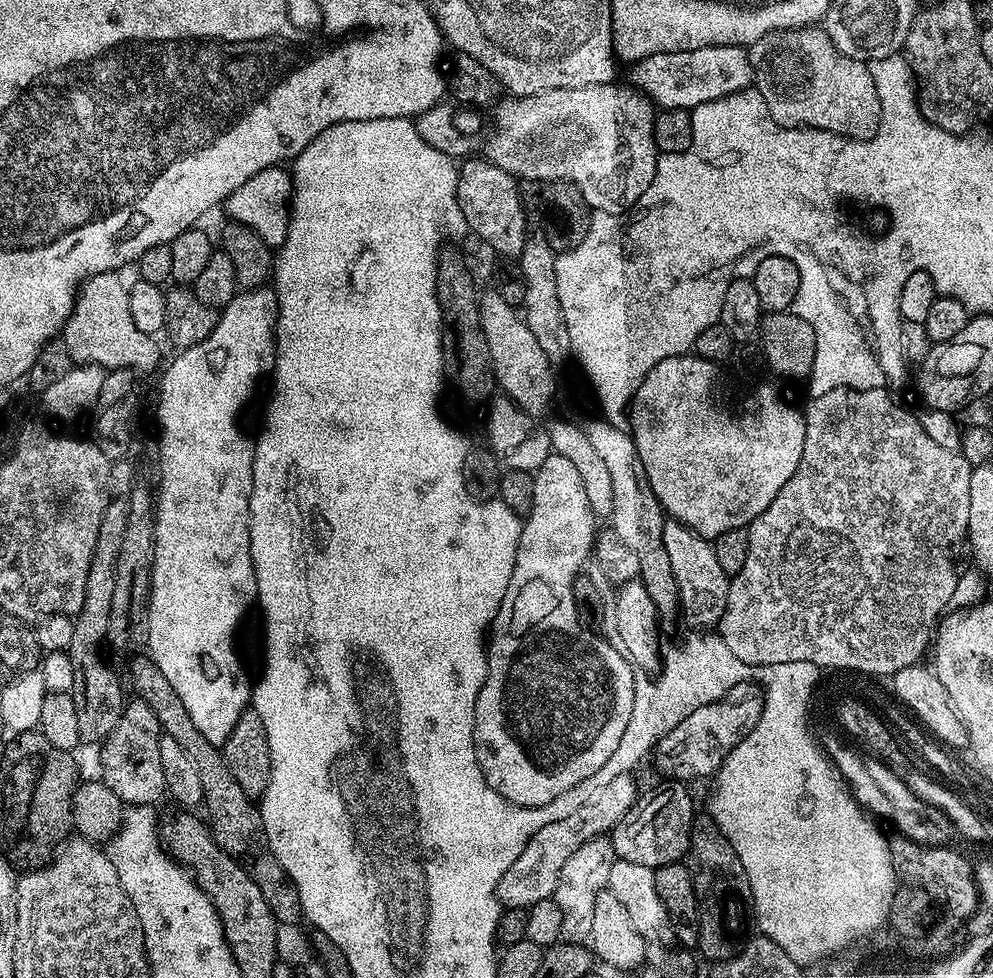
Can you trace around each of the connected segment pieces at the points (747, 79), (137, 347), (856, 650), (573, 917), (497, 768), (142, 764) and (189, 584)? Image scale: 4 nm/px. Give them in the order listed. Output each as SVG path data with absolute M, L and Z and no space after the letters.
M702 46L698 50L659 52L635 61L631 65L627 83L637 92L648 97L657 109L693 109L730 94L747 92L753 87L752 67L748 48L730 46Z
M103 272L84 281L70 318L64 323L62 342L73 365L96 364L105 370L126 368L136 374L152 372L160 360L156 340L135 326L131 317L129 289L118 277L116 272Z
M837 388L836 390L826 390L826 394L818 394L811 397L807 401L809 403L808 408L805 407L803 409L804 421L806 422L806 446L802 450L802 462L798 462L798 470L794 470L790 482L786 482L786 486L782 486L782 490L778 490L774 502L770 502L770 506L766 506L766 510L762 510L762 514L758 514L758 518L748 525L746 529L748 534L746 566L742 566L742 570L738 570L729 579L726 608L718 625L718 635L721 640L726 642L726 646L730 646L730 651L734 653L734 658L742 658L742 662L751 664L753 669L759 670L765 666L785 664L786 662L810 662L815 668L821 670L827 670L827 668L845 668L848 672L865 672L868 676L890 678L898 670L906 670L906 666L921 663L925 659L923 657L924 651L927 648L929 651L930 645L934 640L934 633L937 631L942 617L949 611L958 579L956 564L952 561L952 547L959 542L960 536L962 540L962 538L968 535L968 523L970 522L970 474L972 473L973 466L960 452L951 452L942 446L938 446L938 442L934 442L934 438L930 438L930 434L926 434L926 430L922 430L919 415L915 411L913 413L907 412L898 401L891 400L888 396L891 395L885 390Z
M611 835L592 838L579 847L570 858L558 876L554 895L558 910L562 910L561 941L570 944L584 944L590 934L590 925L594 919L594 901L598 894L608 887L610 866L616 861L616 851L612 845Z
M555 454L548 456L542 466L538 466L533 475L534 506L530 506L530 514L523 517L518 542L518 554L514 562L514 574L510 574L510 586L506 586L506 598L502 598L502 606L492 619L490 635L486 640L488 650L488 673L486 682L478 694L478 702L474 706L474 746L476 761L490 786L502 798L514 802L518 806L546 806L558 798L558 794L566 794L566 790L574 790L578 782L590 778L601 766L610 759L610 754L618 750L618 742L622 742L622 734L630 723L630 714L634 711L634 694L636 693L637 673L629 661L629 657L613 641L603 640L591 628L585 628L578 618L574 606L572 583L576 576L581 575L584 559L594 552L598 518L590 510L590 502L586 498L586 489L582 486L582 478L578 470L567 460Z
M132 698L125 703L118 718L118 726L102 741L104 748L105 786L128 806L152 806L155 800L165 799L168 787L166 774L162 774L162 758L158 755L158 746L162 729L154 710L145 700Z
M264 286L259 290L244 290L241 291L228 305L219 313L214 330L208 335L205 340L198 342L198 346L190 346L189 348L177 351L175 353L176 361L169 366L164 372L164 377L160 380L160 401L156 404L156 420L160 423L160 498L154 504L154 515L156 518L156 545L154 546L154 559L152 559L152 593L148 596L148 618L146 621L146 633L148 632L148 648L147 655L152 657L152 660L158 666L158 670L162 670L162 674L170 682L170 686L174 686L174 690L178 694L178 698L182 698L182 702L186 705L186 711L190 713L190 718L194 718L194 726L198 726L198 730L202 730L202 735L208 739L211 744L222 746L226 742L226 738L230 738L230 734L234 730L234 726L238 722L238 718L244 709L249 707L252 698L252 689L254 687L253 677L248 677L248 668L244 665L244 660L240 657L240 652L236 649L236 631L240 628L240 623L248 616L248 611L253 611L256 599L256 571L252 565L252 555L250 554L250 530L248 529L248 516L250 515L250 494L252 493L252 463L254 462L254 440L250 435L240 429L240 424L236 419L240 416L240 411L244 408L244 403L252 396L252 391L256 388L256 383L260 379L267 377L272 371L272 365L276 363L276 293L271 287Z

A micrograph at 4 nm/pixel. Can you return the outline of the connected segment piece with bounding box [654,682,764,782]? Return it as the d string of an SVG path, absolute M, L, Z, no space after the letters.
M752 682L737 684L723 700L702 706L694 710L694 714L682 718L674 730L670 730L654 745L657 770L669 776L667 779L672 782L693 782L703 776L715 777L724 765L724 759L755 728L764 712L764 701L758 688L756 693L755 687L757 685Z

